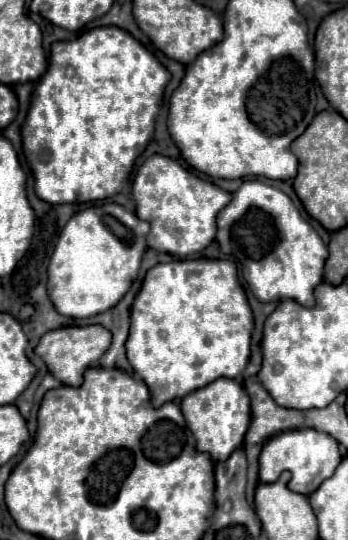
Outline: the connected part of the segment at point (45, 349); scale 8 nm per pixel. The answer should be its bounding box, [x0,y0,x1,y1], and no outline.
[36,324,112,386]

